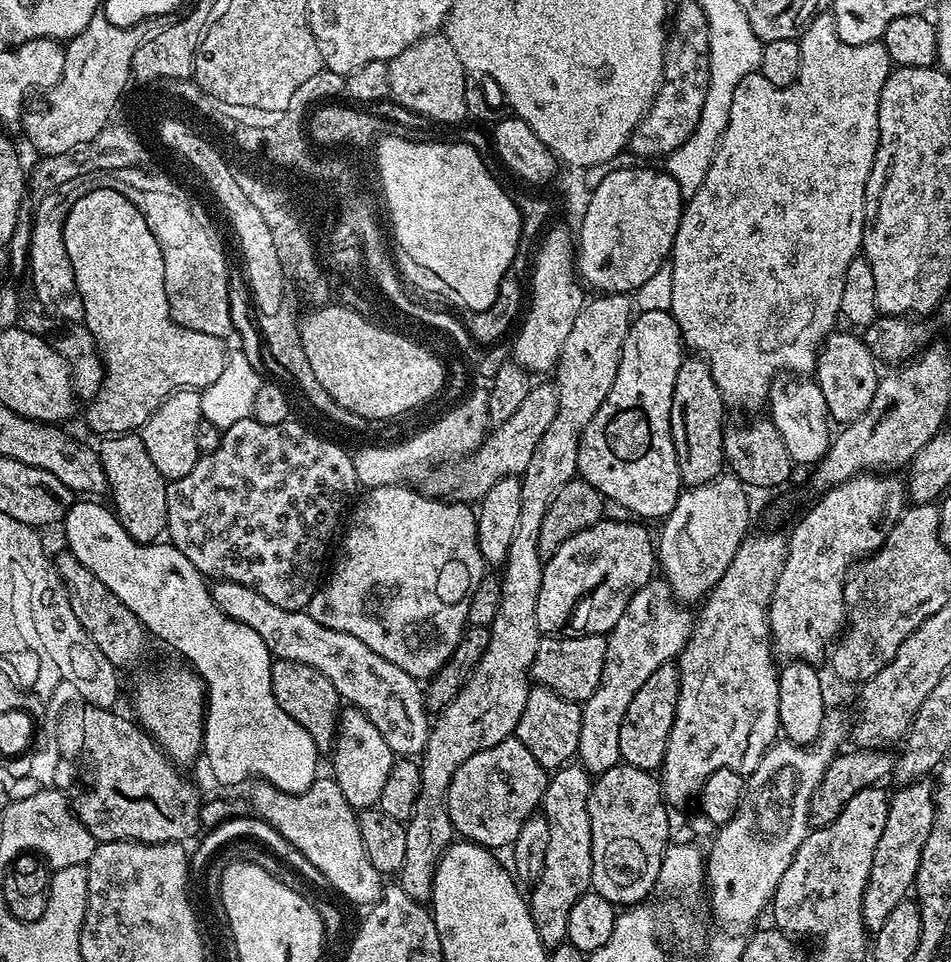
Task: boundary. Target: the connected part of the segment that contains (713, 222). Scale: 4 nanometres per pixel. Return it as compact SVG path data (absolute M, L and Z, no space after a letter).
M821 14L812 19L812 23L808 25L803 36L799 41L800 53L802 54L802 66L798 78L793 84L786 85L785 88L776 88L774 82L770 82L765 76L760 75L759 71L751 72L746 78L742 78L742 82L738 82L738 86L734 89L734 102L730 102L730 122L726 122L726 130L720 139L718 150L714 154L714 162L710 162L710 170L706 174L706 182L702 182L702 186L698 186L698 190L692 196L687 197L684 213L680 216L680 225L678 226L678 234L674 238L674 246L672 247L672 255L670 263L672 266L672 277L674 278L674 286L670 293L671 313L680 327L680 338L685 349L691 350L693 353L699 354L705 362L710 366L710 374L714 374L714 382L718 382L718 390L722 394L725 405L736 408L756 408L760 403L768 400L768 391L772 389L772 381L777 374L808 374L816 367L816 353L819 352L821 344L837 327L836 320L840 316L840 303L842 302L842 278L846 274L846 266L850 266L850 262L856 256L861 255L862 245L864 242L864 230L866 227L866 216L864 220L864 195L868 192L868 175L872 172L872 164L877 163L876 151L880 145L880 131L878 130L878 98L882 94L882 86L886 86L886 78L892 71L894 65L888 56L888 51L884 49L883 43L863 44L862 46L850 46L846 42L842 42L842 38L838 38L836 33L836 22L831 15Z

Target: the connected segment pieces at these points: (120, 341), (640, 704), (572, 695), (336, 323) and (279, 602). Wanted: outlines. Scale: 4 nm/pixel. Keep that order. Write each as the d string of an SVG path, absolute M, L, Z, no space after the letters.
M93 190L70 208L64 234L66 254L70 254L74 282L84 307L82 323L90 330L96 351L104 361L104 385L86 408L90 423L96 424L100 432L126 430L131 424L143 428L167 396L182 388L209 388L222 374L222 366L226 366L230 355L229 349L224 349L225 341L221 337L184 328L172 320L162 250L139 210L118 190Z
M675 663L663 664L642 682L638 694L630 701L626 718L622 718L622 730L618 730L618 750L625 764L655 773L664 760L666 742L674 726L674 714L678 706L680 669Z
M545 635L534 654L530 669L531 679L539 687L554 690L567 700L588 700L602 678L602 662L606 662L607 645L608 641L604 636Z
M325 303L312 310L305 320L299 321L301 347L318 382L338 406L346 407L368 422L388 420L426 403L436 391L437 394L445 387L446 368L440 365L439 358L430 349L423 348L418 341L403 340L396 332L380 332L379 326L371 319L341 303Z
M251 418L242 422L234 422L234 426L223 429L218 442L218 450L203 453L199 462L194 466L194 470L186 474L186 478L178 478L169 483L166 494L167 539L175 548L182 550L182 554L186 554L186 558L190 558L190 562L194 562L196 569L209 581L229 580L238 582L242 586L250 586L250 590L258 590L262 598L274 602L274 606L282 606L282 610L299 612L307 609L308 603L314 598L316 589L322 583L322 573L325 571L324 559L328 556L332 535L335 534L336 527L340 524L340 515L343 514L344 507L346 507L346 512L349 507L348 499L351 498L352 491L357 491L358 488L352 457L351 451L347 452L342 445L335 444L332 440L323 440L322 437L315 436L306 425L299 424L295 418L283 420L274 426L266 426Z

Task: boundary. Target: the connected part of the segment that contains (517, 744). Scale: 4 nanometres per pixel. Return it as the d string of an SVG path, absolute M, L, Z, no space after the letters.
M509 738L498 742L498 746L490 746L462 762L450 782L448 791L448 809L450 810L450 822L457 833L460 832L465 841L473 844L480 844L489 850L496 848L507 849L518 838L518 830L528 821L528 817L533 815L541 807L544 791L548 785L549 773L522 746L522 742L515 738Z

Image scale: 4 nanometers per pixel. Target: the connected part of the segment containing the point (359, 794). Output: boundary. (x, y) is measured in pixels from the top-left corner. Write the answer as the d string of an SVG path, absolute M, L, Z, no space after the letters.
M351 706L341 711L336 733L336 743L330 753L332 772L336 784L342 790L346 802L354 809L375 808L382 798L382 788L390 775L394 763L394 753L386 746L386 738L378 734L374 722L362 714L362 710Z

